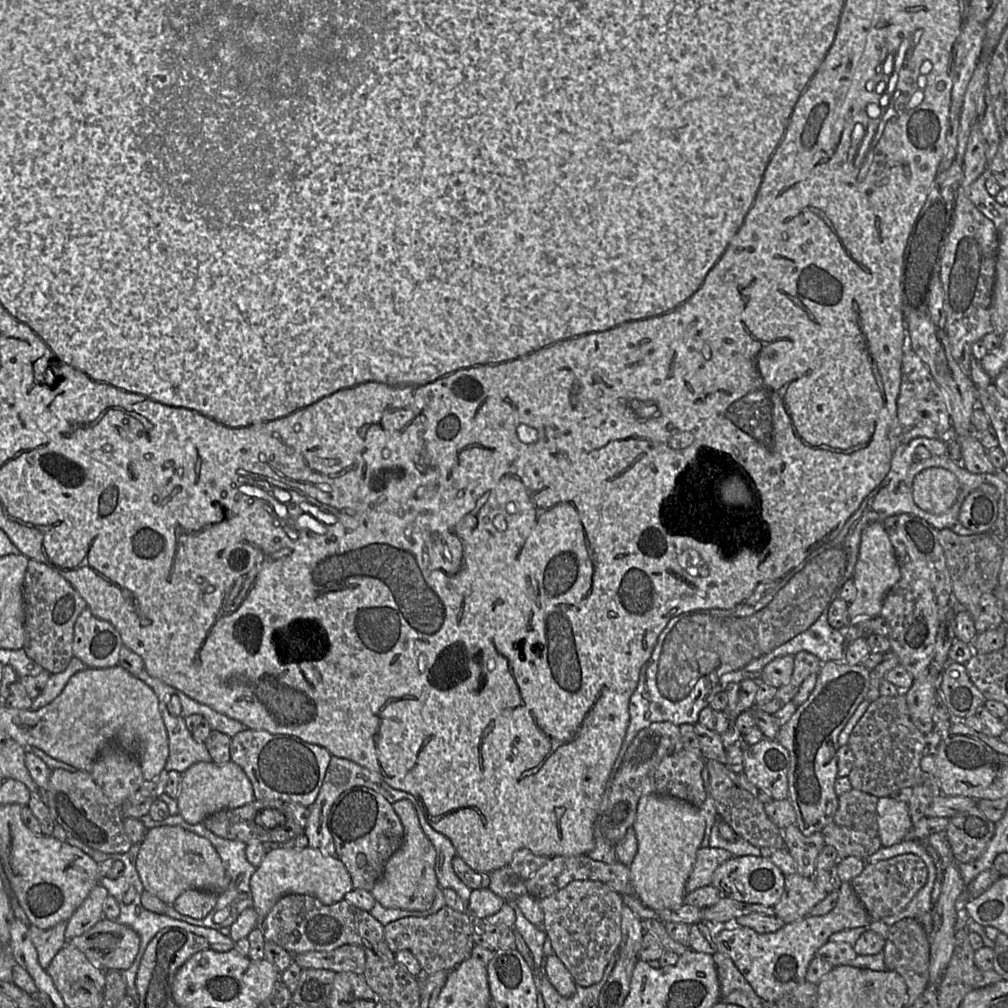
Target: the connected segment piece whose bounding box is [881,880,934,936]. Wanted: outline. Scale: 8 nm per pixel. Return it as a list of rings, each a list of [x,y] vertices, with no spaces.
[[[927,880],[924,887],[917,892],[901,912],[881,920],[890,926],[904,918],[914,918],[924,927],[929,936],[932,928],[932,917],[930,912],[934,905],[934,902],[932,901],[933,888],[934,880]]]

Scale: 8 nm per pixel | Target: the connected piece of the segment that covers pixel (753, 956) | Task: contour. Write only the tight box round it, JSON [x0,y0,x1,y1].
[714,882,872,1002]

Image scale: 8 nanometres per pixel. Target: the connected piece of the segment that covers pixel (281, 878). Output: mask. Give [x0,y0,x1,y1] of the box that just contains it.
[250,848,353,922]

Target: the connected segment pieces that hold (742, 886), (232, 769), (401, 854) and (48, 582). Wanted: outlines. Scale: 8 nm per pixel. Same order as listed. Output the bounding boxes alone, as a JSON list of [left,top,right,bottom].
[[712,856,785,907],[177,761,255,824],[370,799,439,911],[23,560,86,674]]

